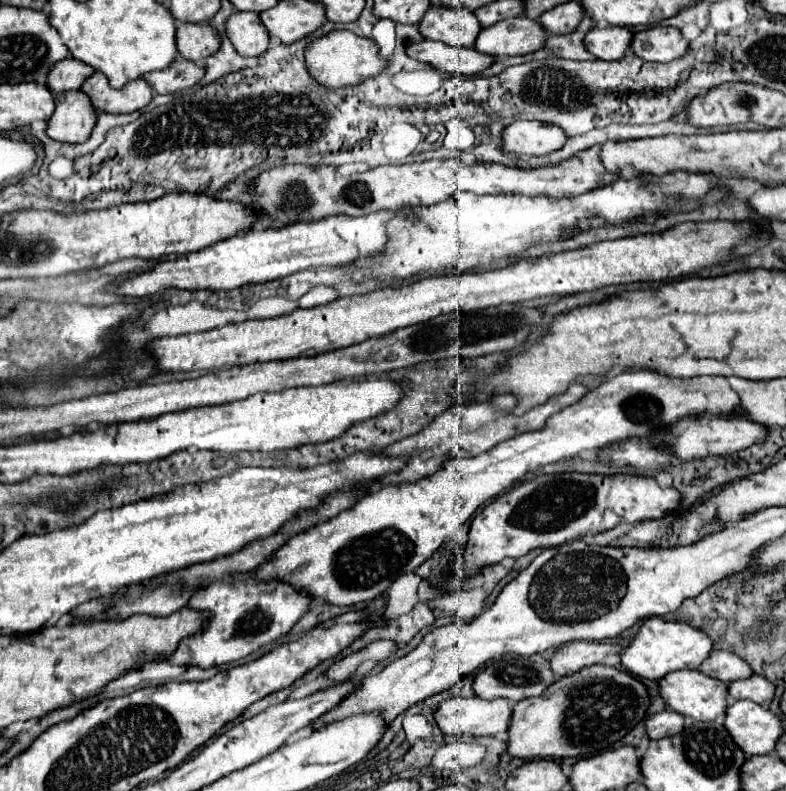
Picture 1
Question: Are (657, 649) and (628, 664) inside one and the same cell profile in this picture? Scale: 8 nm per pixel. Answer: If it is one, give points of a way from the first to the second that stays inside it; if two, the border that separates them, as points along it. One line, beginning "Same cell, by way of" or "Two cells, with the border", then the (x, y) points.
Same cell, by way of (637, 656)

